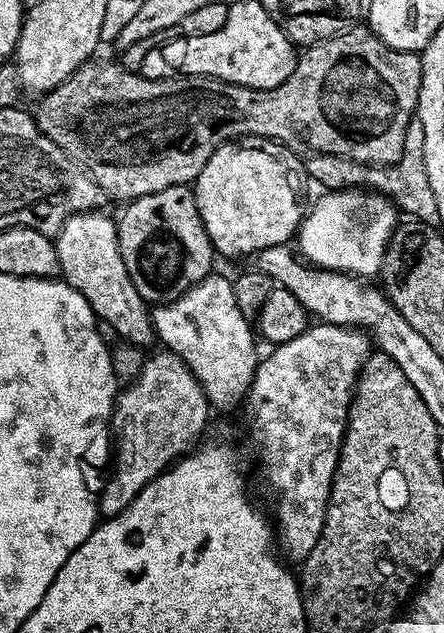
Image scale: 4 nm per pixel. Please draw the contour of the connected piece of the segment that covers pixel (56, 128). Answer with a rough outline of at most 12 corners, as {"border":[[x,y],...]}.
{"border":[[367,28],[278,88],[84,62],[36,127],[109,199],[222,144],[397,162],[420,54]]}

